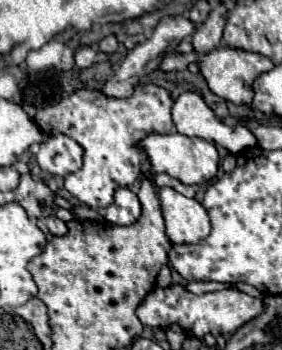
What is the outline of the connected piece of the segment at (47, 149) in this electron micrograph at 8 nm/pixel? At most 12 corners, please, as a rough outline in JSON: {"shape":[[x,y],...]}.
{"shape":[[50,136],[38,166],[68,176],[82,166],[82,148],[68,136]]}

